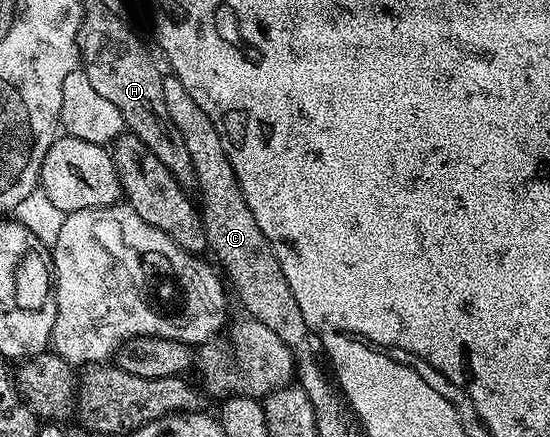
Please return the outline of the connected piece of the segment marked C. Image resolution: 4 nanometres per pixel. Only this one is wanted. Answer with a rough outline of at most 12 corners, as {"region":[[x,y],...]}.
{"region":[[172,73],[163,101],[195,168],[206,248],[295,367],[324,349],[243,199],[222,140]]}

